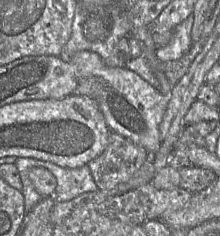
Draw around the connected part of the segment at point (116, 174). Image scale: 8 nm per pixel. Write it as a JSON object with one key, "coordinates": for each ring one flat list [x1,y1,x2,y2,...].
{"coordinates":[[111,131,106,149,87,165,99,191,127,182,147,159,148,151]]}

